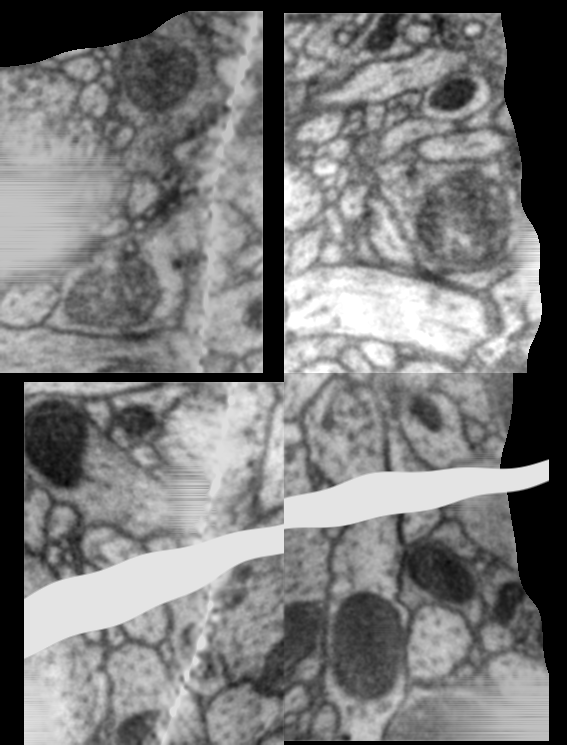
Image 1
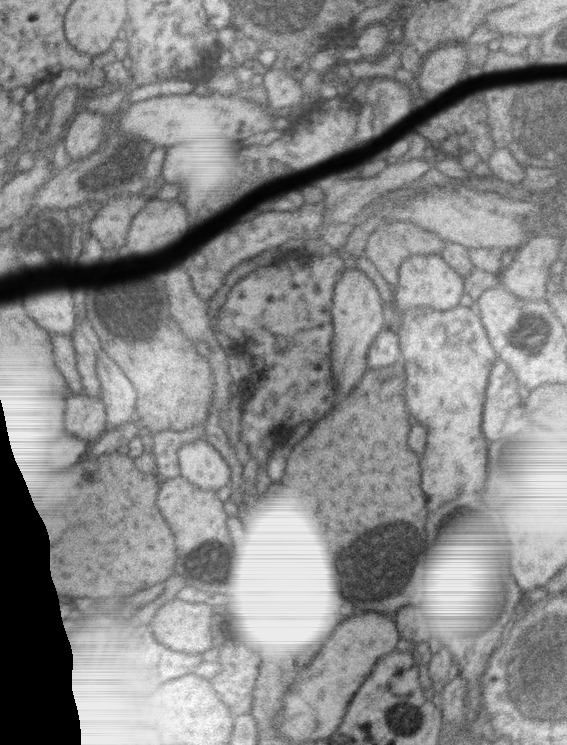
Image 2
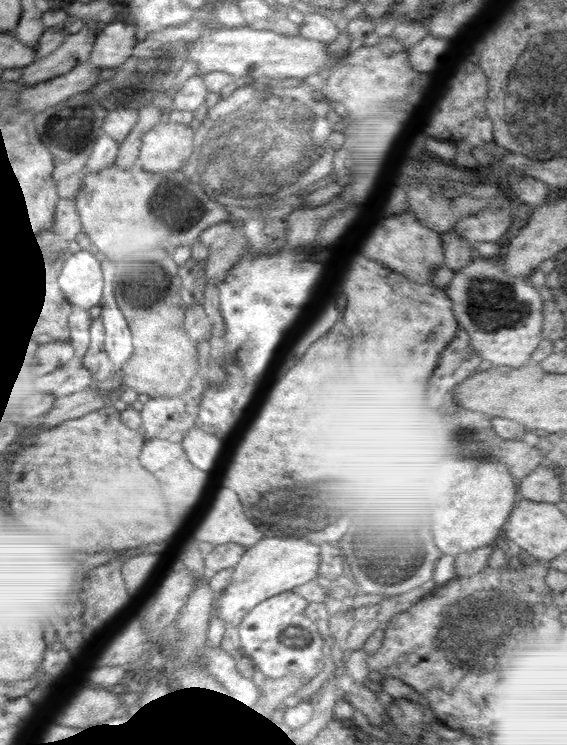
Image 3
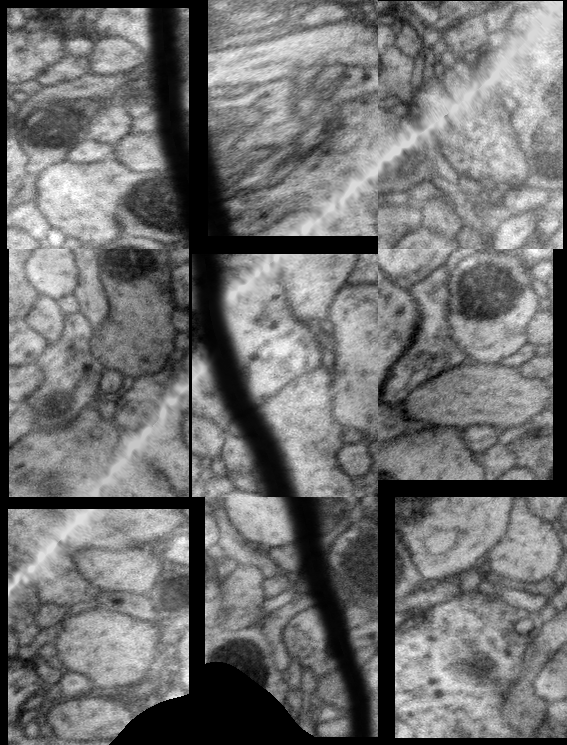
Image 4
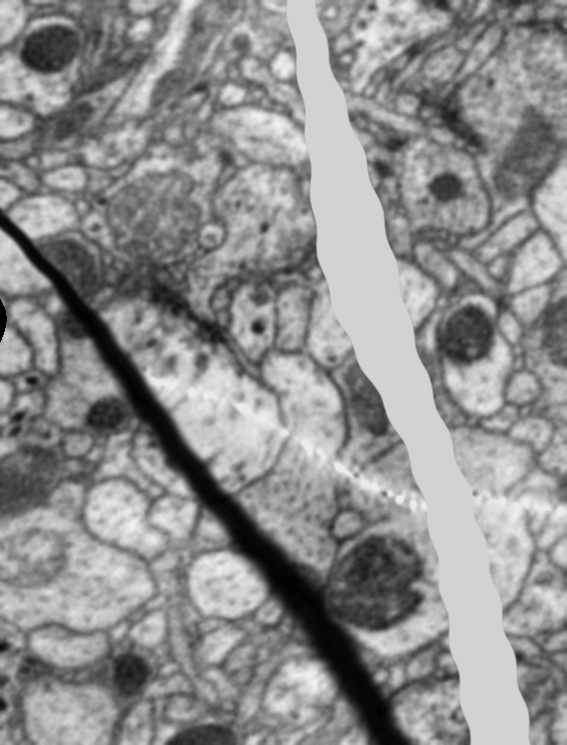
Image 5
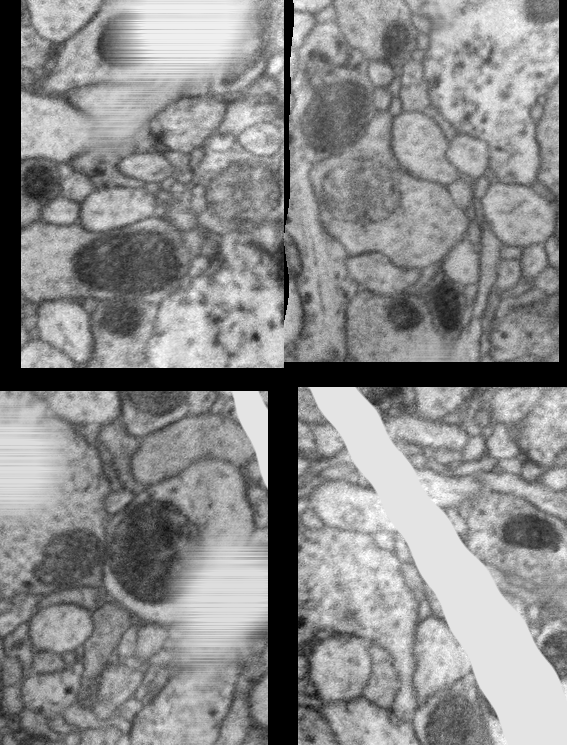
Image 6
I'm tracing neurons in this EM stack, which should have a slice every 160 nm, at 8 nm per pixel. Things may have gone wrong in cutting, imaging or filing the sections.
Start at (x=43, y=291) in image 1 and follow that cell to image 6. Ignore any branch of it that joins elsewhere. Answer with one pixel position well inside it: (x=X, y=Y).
(x=103, y=210)

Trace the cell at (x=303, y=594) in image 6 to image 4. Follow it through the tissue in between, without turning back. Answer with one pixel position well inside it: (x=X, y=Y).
(x=374, y=145)

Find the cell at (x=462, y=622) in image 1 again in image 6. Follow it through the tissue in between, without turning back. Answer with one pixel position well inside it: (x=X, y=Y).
(x=170, y=554)

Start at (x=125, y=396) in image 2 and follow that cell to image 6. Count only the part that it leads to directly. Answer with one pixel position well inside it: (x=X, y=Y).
(x=61, y=322)

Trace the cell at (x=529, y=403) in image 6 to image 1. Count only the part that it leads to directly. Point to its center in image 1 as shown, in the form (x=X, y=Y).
(x=324, y=127)

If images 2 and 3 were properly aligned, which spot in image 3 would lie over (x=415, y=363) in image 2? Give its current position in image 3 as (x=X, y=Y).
(x=369, y=330)

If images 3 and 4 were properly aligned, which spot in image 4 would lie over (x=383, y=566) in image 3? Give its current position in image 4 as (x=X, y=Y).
(x=372, y=588)

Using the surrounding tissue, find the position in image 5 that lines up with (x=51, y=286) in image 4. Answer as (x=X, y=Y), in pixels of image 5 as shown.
(x=11, y=367)

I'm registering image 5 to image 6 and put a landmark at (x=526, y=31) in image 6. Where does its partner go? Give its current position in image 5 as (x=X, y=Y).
(x=198, y=437)

